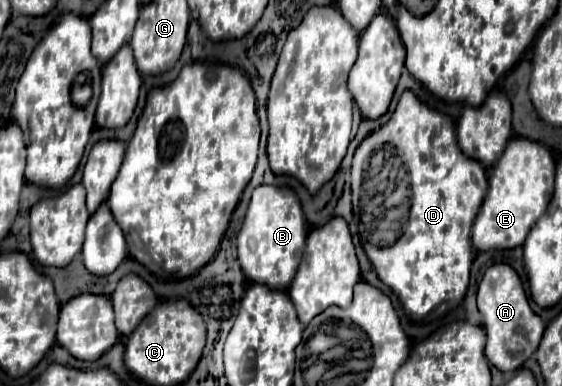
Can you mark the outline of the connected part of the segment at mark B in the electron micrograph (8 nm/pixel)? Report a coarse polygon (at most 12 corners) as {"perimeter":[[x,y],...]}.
{"perimeter":[[255,188],[237,236],[247,280],[285,292],[305,252],[295,192]]}

